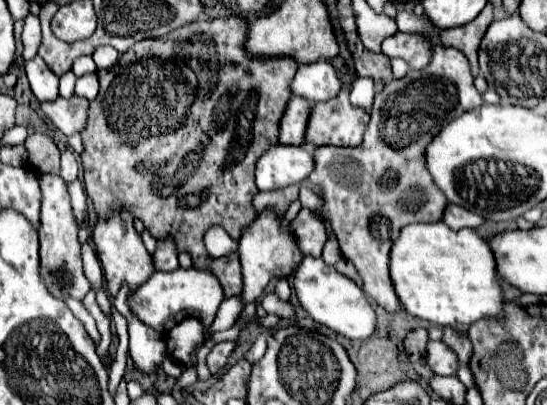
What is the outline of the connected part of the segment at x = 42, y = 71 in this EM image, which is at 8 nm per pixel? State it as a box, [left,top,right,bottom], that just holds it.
[25,57,59,101]

